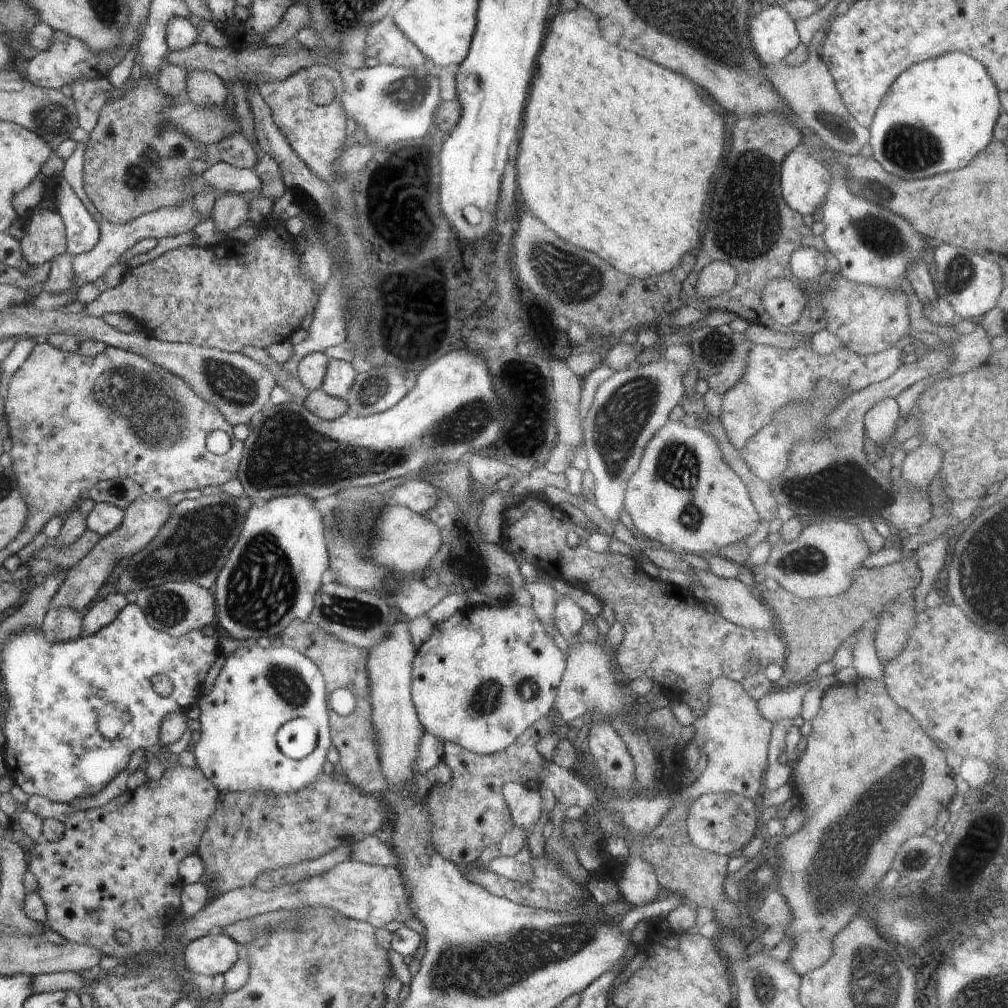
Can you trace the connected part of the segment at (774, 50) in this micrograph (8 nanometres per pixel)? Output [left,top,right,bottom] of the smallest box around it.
[749,5,801,67]

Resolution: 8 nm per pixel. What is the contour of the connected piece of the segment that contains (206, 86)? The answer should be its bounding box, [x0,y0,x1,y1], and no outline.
[185,71,229,106]

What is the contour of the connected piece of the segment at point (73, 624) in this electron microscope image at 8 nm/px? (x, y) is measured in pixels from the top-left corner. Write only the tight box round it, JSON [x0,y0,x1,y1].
[41,607,82,643]

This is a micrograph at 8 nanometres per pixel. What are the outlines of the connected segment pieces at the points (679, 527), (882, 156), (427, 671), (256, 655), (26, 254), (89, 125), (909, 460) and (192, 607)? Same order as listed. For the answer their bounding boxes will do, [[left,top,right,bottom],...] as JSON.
[[623,420,760,555],[868,52,1001,180],[410,598,566,754],[194,643,332,794],[19,198,67,269],[70,77,114,132],[901,444,943,491],[135,581,216,637]]

